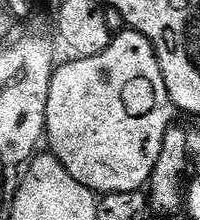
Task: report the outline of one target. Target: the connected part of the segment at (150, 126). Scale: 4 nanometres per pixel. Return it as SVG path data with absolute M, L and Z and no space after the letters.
M126 29L123 32L123 35L115 34L109 44L103 47L100 54L78 57L75 58L75 63L66 63L62 68L59 66L53 72L48 89L44 139L47 144L50 142L49 150L64 165L64 169L68 169L68 173L72 173L72 177L76 177L76 181L80 181L80 185L90 188L95 193L101 193L103 196L115 195L117 191L142 191L149 184L152 169L160 157L160 149L168 139L166 130L169 129L174 115L176 116L176 108L164 85L162 66L158 63L158 55L154 52L154 46L143 35L137 34L133 30Z

